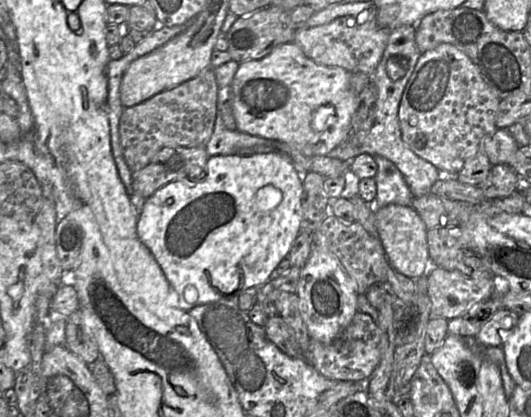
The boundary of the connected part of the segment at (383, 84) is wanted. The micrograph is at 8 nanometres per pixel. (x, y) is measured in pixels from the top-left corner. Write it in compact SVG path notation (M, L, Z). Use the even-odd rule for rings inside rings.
M402 25L391 29L383 56L372 75L372 84L376 88L377 97L374 104L375 121L370 133L359 146L341 143L330 151L328 156L351 162L356 156L367 153L372 156L382 156L401 171L412 194L420 197L430 193L432 185L441 179L441 172L430 162L416 155L403 141L401 136L398 110L404 88L412 75L416 63L422 54L416 44L415 26Z

